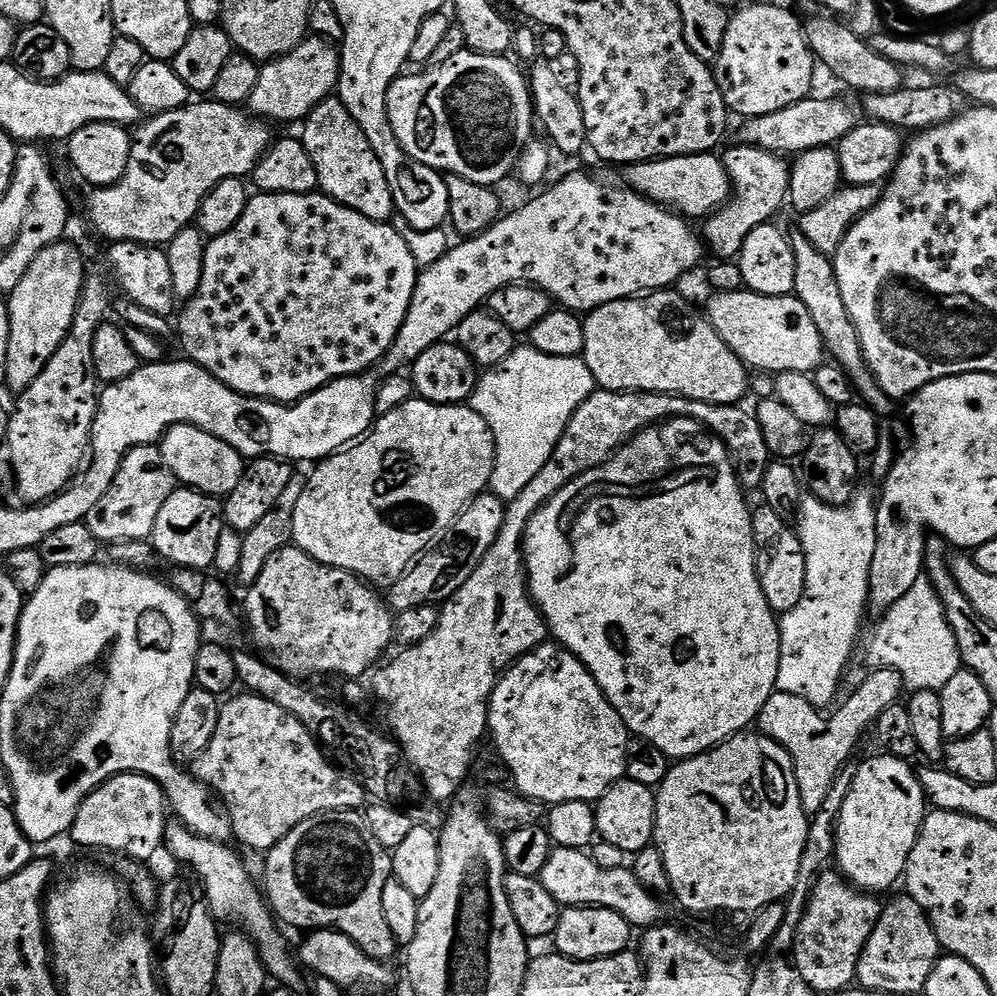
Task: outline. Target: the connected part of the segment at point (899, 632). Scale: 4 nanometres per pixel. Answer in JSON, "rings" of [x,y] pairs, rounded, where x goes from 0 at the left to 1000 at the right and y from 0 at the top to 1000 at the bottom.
{"rings":[[[920,580],[917,588],[909,592],[909,596],[892,614],[882,619],[883,632],[879,635],[880,668],[899,671],[908,692],[937,693],[942,695],[957,681],[957,677],[965,674],[961,645],[957,641],[957,633],[953,633],[953,624],[949,624],[949,616],[945,604],[941,600],[938,588],[929,580]]]}

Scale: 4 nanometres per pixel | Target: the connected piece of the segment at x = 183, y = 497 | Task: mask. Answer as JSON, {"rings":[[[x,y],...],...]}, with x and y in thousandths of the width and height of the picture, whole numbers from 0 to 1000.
{"rings":[[[174,489],[173,494],[162,504],[158,520],[154,520],[154,532],[150,545],[170,567],[182,566],[188,570],[212,571],[215,556],[219,552],[219,540],[227,533],[223,506],[218,499],[198,494],[195,490]]]}

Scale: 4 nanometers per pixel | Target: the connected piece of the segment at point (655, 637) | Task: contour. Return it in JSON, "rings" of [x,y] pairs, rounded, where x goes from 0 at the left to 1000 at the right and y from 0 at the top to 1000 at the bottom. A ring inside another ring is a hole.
{"rings":[[[671,420],[657,428],[651,428],[645,434],[639,434],[629,446],[625,446],[623,450],[619,450],[615,454],[614,459],[606,466],[601,466],[598,470],[588,472],[580,480],[576,480],[568,488],[564,488],[546,504],[543,510],[538,511],[538,515],[532,520],[530,530],[526,534],[526,549],[524,551],[524,570],[528,575],[528,585],[530,593],[535,602],[538,604],[539,610],[546,617],[547,624],[550,626],[550,633],[553,642],[561,647],[563,651],[569,651],[588,669],[588,673],[592,673],[592,677],[600,685],[600,689],[606,694],[606,700],[612,705],[612,709],[616,709],[616,713],[624,721],[624,725],[630,730],[631,736],[635,740],[647,743],[648,745],[656,745],[656,749],[660,749],[660,753],[664,753],[664,757],[670,759],[671,764],[681,765],[689,763],[692,759],[699,759],[705,755],[711,755],[713,751],[718,750],[726,743],[732,742],[738,736],[747,734],[751,730],[750,727],[761,720],[764,709],[768,709],[768,705],[778,694],[778,682],[780,681],[780,665],[782,664],[782,624],[779,615],[775,614],[772,607],[768,604],[768,596],[764,596],[764,588],[760,584],[760,576],[758,575],[758,545],[754,539],[754,515],[755,511],[750,510],[750,506],[746,503],[747,491],[742,485],[742,479],[739,471],[736,469],[736,463],[731,455],[730,449],[727,448],[725,442],[720,438],[714,437],[706,427],[701,426],[698,422],[683,422],[681,420]]]}

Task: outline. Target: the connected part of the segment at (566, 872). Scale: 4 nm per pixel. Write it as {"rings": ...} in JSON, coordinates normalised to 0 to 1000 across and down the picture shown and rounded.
{"rings":[[[555,850],[552,861],[545,873],[542,874],[540,883],[544,886],[544,890],[548,890],[548,894],[552,894],[552,898],[556,898],[556,902],[564,910],[571,912],[611,912],[624,918],[624,922],[628,922],[628,926],[638,934],[649,934],[661,929],[667,923],[666,912],[662,909],[663,901],[655,898],[648,890],[644,890],[644,886],[640,886],[640,882],[634,876],[633,870],[604,873],[604,869],[600,869],[600,865],[596,865],[589,854],[581,851]]]}

